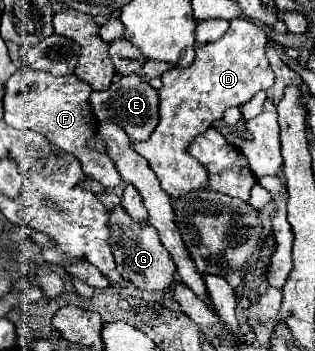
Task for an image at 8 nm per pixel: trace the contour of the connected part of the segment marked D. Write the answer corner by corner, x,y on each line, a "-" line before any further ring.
238,17
238,19
230,21
228,31
218,41
206,43
204,47
196,49
196,59
190,67
174,67
162,75
164,87
158,91
160,93
160,123
148,141
142,141
142,143
132,141
132,149
148,161
148,165
152,167
156,177
160,179
162,189
172,199
178,199
190,191
196,191
196,189
200,189
200,191
206,189
206,169
202,169
202,165
198,165
198,161
194,161
194,157
190,157
190,153
186,153
186,149
190,147
190,141
196,139
198,129
208,129
216,119
222,119
226,109
242,107
260,89
272,87
274,73
272,73
268,59
264,55
264,45
266,45
264,29
244,17

